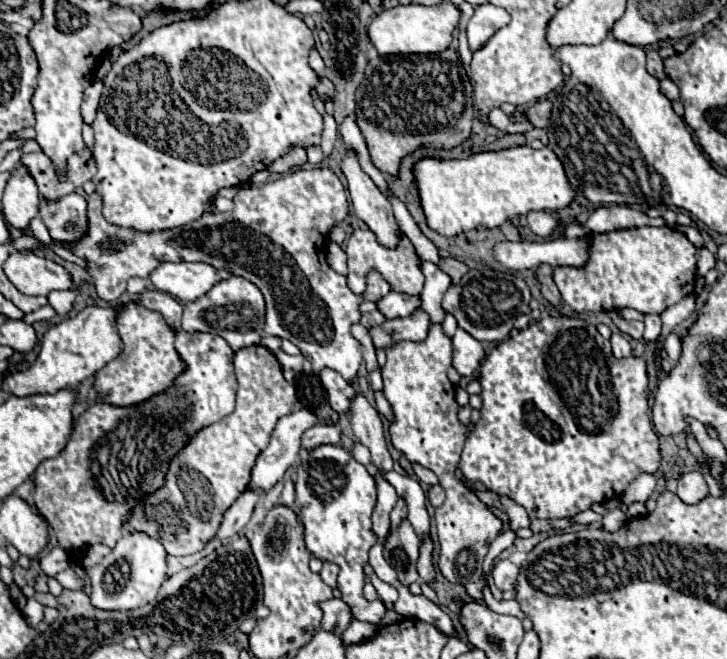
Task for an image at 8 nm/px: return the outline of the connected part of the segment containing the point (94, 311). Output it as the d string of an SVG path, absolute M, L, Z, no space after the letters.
M85 307L73 319L65 319L59 325L53 325L41 343L41 351L35 363L21 373L7 375L3 381L3 391L9 391L17 397L27 397L35 393L55 393L59 389L75 389L83 379L95 375L111 359L123 351L123 341L115 329L117 325L117 307Z

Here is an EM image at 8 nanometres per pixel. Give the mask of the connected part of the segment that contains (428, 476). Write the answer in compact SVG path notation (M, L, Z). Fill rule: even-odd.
M413 465L413 471L415 471L415 475L419 477L419 481L423 481L423 483L427 483L427 485L437 485L437 483L439 483L437 475L435 475L433 471L421 467L421 465Z

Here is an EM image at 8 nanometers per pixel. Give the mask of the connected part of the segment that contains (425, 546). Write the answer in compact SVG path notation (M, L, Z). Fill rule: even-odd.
M425 537L419 545L419 559L417 559L417 571L419 577L425 583L435 581L435 567L433 567L433 541L431 537Z

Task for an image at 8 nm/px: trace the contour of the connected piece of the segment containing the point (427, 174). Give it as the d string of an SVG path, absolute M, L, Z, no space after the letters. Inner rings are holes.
M519 145L513 149L503 151L489 151L489 153L477 153L467 159L421 159L415 165L415 179L421 195L421 207L425 211L427 223L431 229L435 229L439 235L455 237L469 229L493 229L503 225L505 221L515 219L517 215L527 215L529 211L559 211L571 205L575 199L575 189L571 187L563 163L553 153L551 147L543 149L531 149L527 145Z

